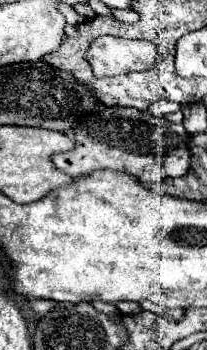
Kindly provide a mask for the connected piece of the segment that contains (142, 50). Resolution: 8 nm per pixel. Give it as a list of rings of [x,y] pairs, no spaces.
[[[101,36],[101,40],[95,40],[93,52],[97,78],[148,70],[157,56],[157,50],[151,42],[113,36]]]

